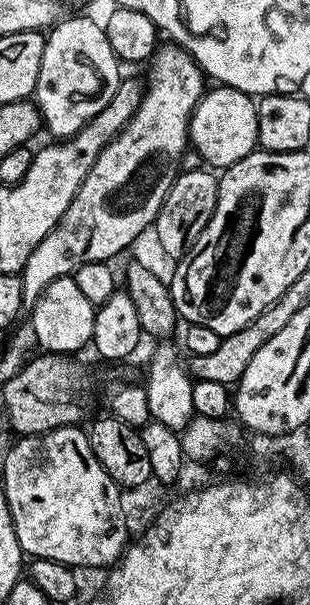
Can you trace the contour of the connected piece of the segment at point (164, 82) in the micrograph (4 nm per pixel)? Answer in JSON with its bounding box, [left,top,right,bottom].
[21,43,205,311]

